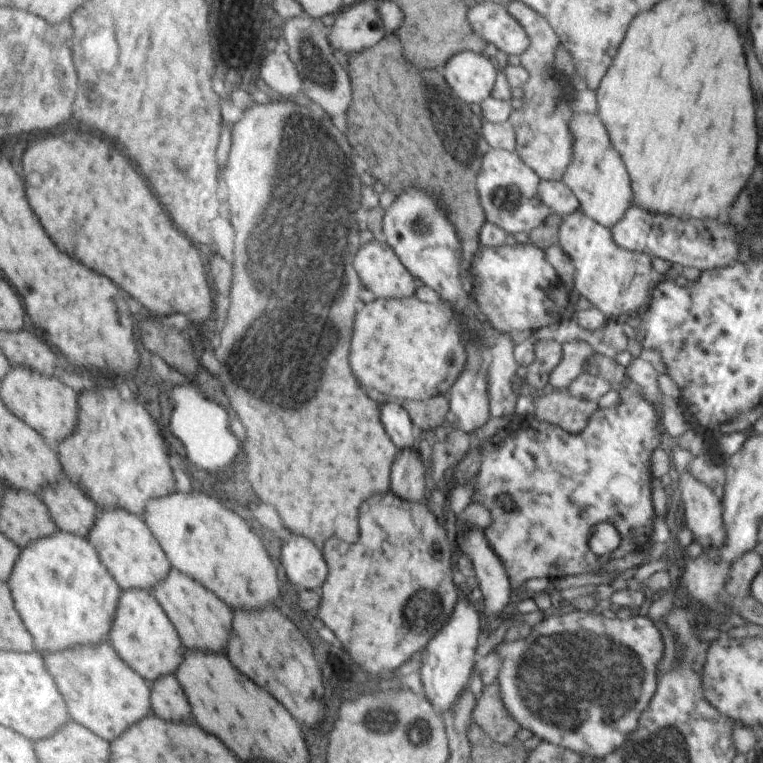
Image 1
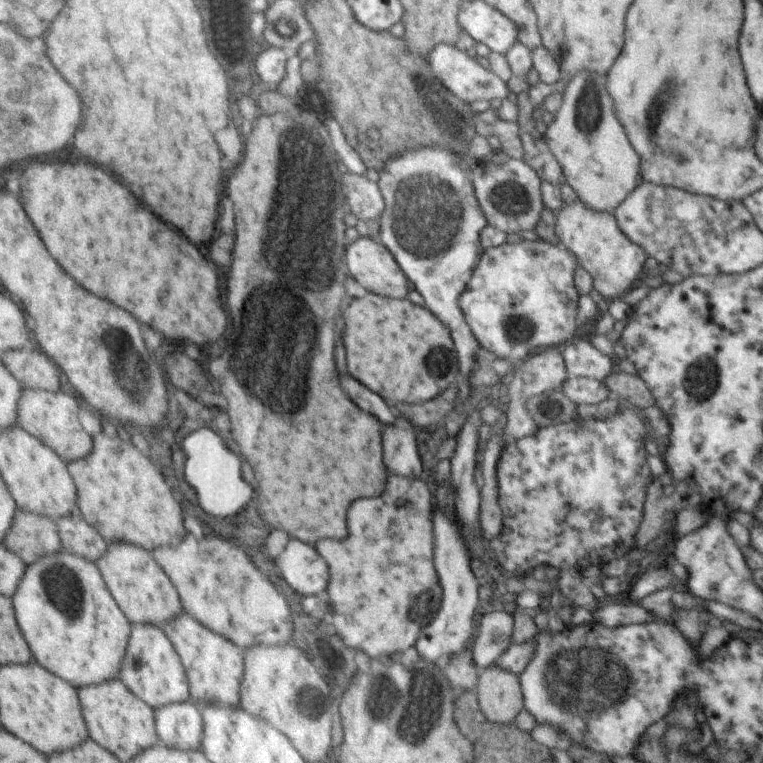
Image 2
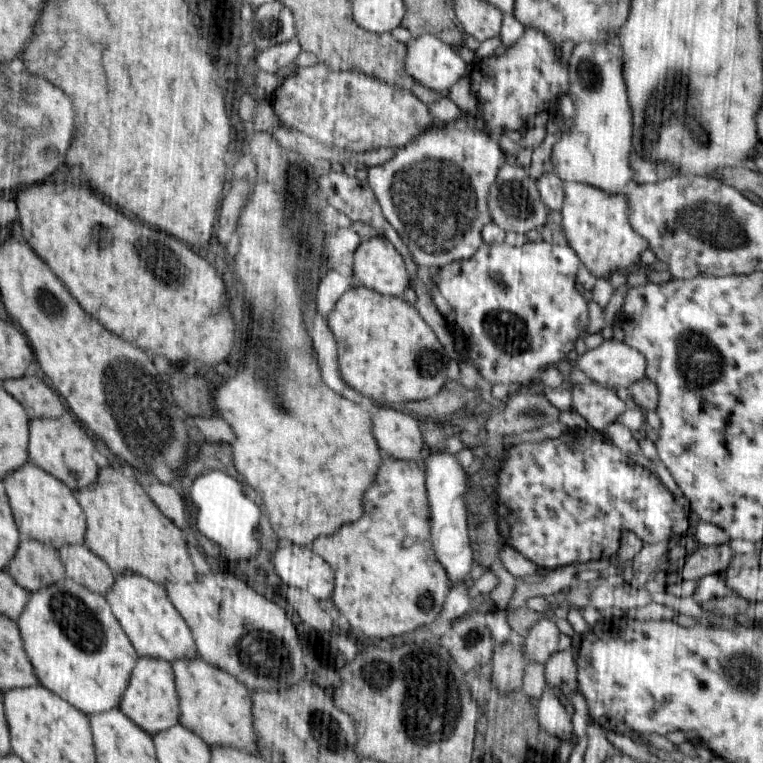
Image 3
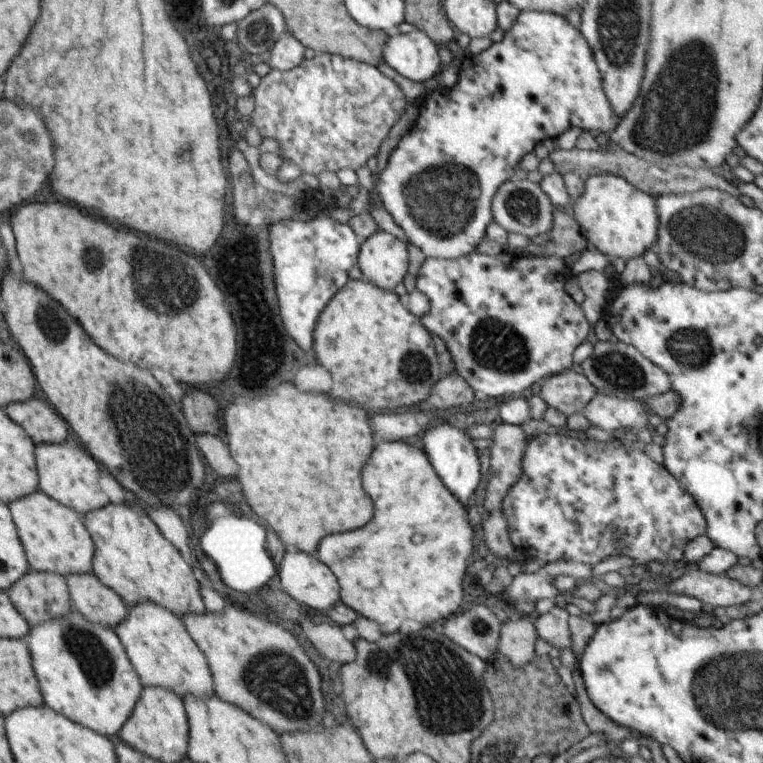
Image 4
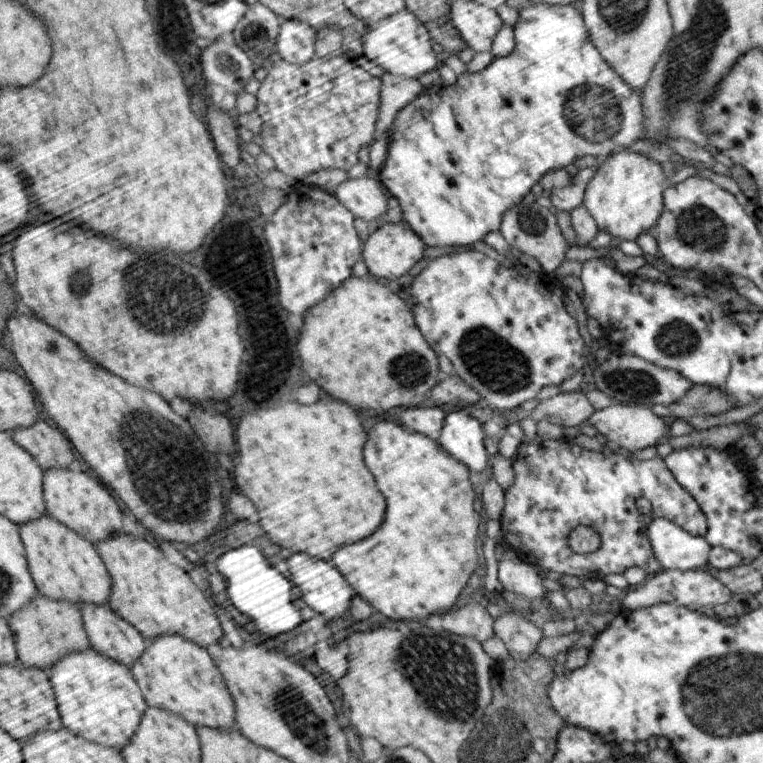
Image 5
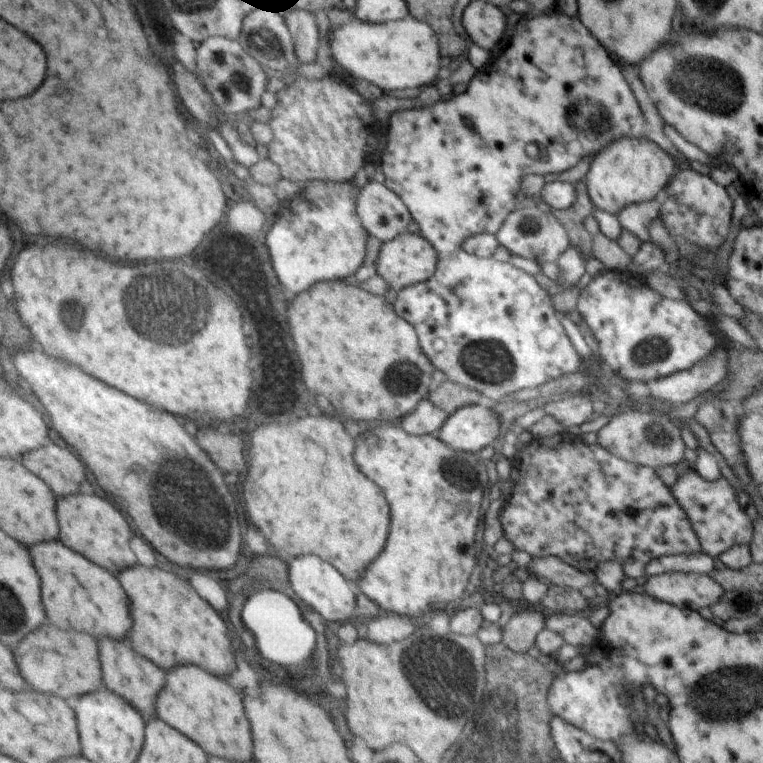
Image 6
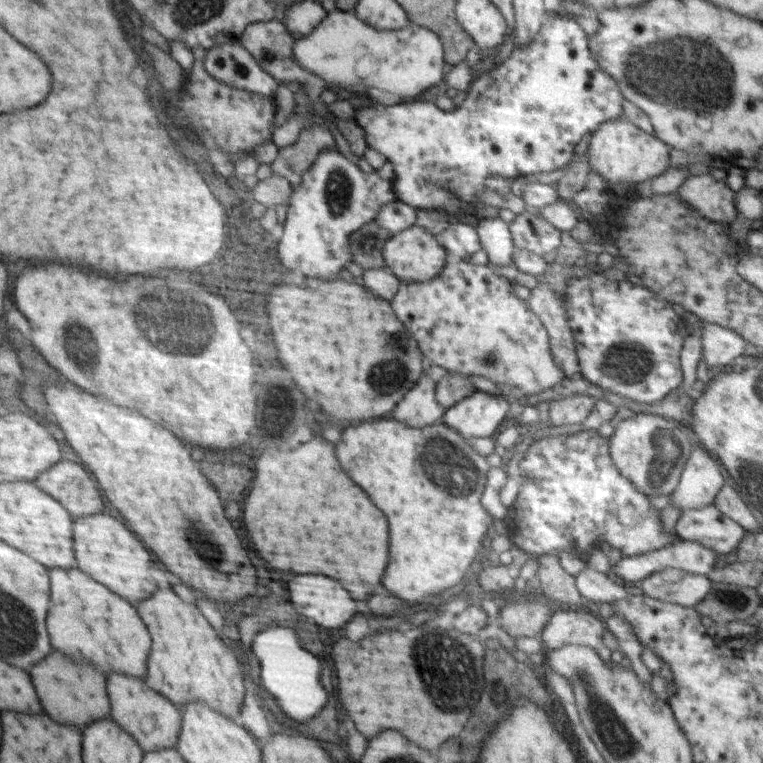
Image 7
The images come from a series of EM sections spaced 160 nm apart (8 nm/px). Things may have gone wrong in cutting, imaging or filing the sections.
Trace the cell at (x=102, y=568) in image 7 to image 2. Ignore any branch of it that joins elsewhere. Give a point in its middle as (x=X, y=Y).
(x=53, y=418)

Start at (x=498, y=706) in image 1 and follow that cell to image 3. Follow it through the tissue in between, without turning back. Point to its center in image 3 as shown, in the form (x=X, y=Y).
(x=509, y=660)

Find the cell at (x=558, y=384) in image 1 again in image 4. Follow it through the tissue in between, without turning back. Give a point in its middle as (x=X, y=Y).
(x=614, y=367)

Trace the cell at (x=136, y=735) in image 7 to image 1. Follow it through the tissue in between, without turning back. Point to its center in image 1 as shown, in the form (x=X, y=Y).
(x=74, y=513)

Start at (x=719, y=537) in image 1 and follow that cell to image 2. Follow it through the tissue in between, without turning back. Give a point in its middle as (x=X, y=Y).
(x=718, y=572)

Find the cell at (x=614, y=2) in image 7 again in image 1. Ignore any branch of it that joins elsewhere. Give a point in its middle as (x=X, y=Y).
(x=603, y=187)

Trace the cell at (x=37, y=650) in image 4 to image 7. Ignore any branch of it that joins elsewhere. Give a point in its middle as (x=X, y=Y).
(x=113, y=762)

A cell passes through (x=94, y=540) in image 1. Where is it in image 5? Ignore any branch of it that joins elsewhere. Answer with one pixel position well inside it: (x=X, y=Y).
(x=176, y=676)

